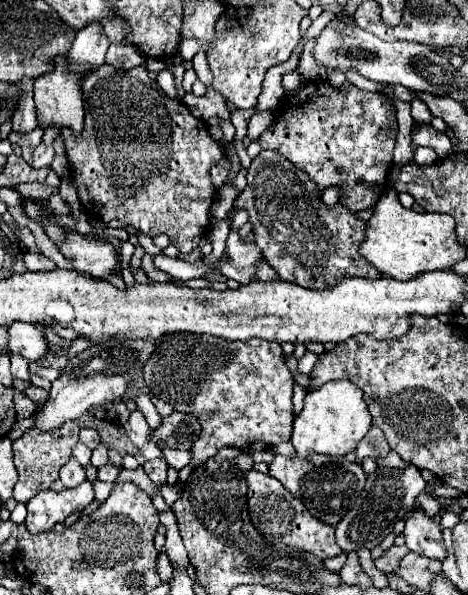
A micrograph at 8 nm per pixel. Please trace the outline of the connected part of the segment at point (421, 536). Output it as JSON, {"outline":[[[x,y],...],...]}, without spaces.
{"outline":[[[420,506],[412,508],[412,514],[404,526],[404,538],[408,550],[412,552],[438,560],[446,558],[446,550],[442,544],[442,528]]]}

